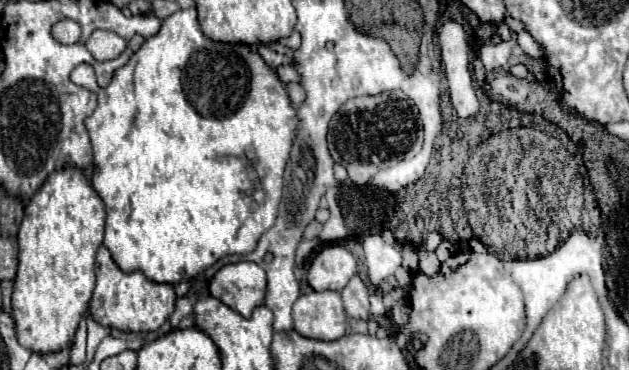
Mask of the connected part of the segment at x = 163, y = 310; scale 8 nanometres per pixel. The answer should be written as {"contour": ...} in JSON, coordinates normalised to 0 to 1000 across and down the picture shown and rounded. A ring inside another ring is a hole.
{"contour":[[[159,665],[153,686],[153,751],[156,757],[143,811],[143,849],[153,870],[165,881],[200,897],[223,897],[223,892],[238,897],[254,886],[280,832],[280,789],[273,768],[254,768],[235,757],[223,730],[210,741],[194,735],[181,714],[175,676],[169,665]]]}

